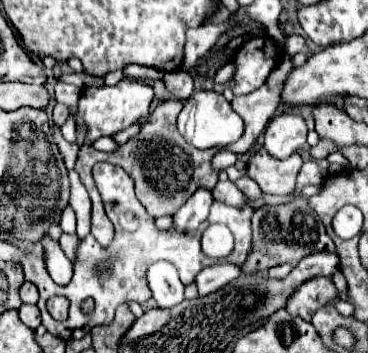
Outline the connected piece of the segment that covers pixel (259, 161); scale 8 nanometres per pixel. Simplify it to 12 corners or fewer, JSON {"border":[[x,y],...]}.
{"border":[[261,148],[247,176],[263,194],[295,192],[301,156],[277,160]]}

